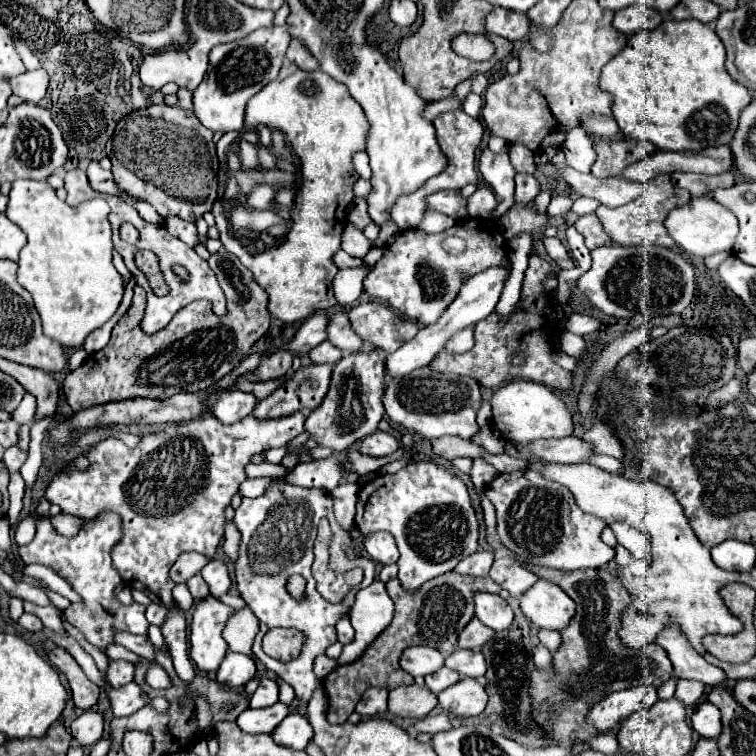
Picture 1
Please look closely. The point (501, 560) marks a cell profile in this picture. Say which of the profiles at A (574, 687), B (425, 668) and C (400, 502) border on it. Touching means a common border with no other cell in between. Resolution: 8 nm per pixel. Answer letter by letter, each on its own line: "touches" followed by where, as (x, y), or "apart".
A: touches (527, 568)
B: apart
C: apart

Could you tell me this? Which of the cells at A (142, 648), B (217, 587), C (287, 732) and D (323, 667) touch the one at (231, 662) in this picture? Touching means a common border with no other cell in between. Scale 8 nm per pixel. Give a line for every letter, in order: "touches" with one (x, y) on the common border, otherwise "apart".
A: apart
B: apart
C: apart
D: apart

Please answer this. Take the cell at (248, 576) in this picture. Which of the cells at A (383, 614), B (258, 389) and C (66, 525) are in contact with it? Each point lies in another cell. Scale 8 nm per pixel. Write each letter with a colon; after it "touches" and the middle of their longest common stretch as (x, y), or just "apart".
A: touches (357, 593)
B: apart
C: apart

